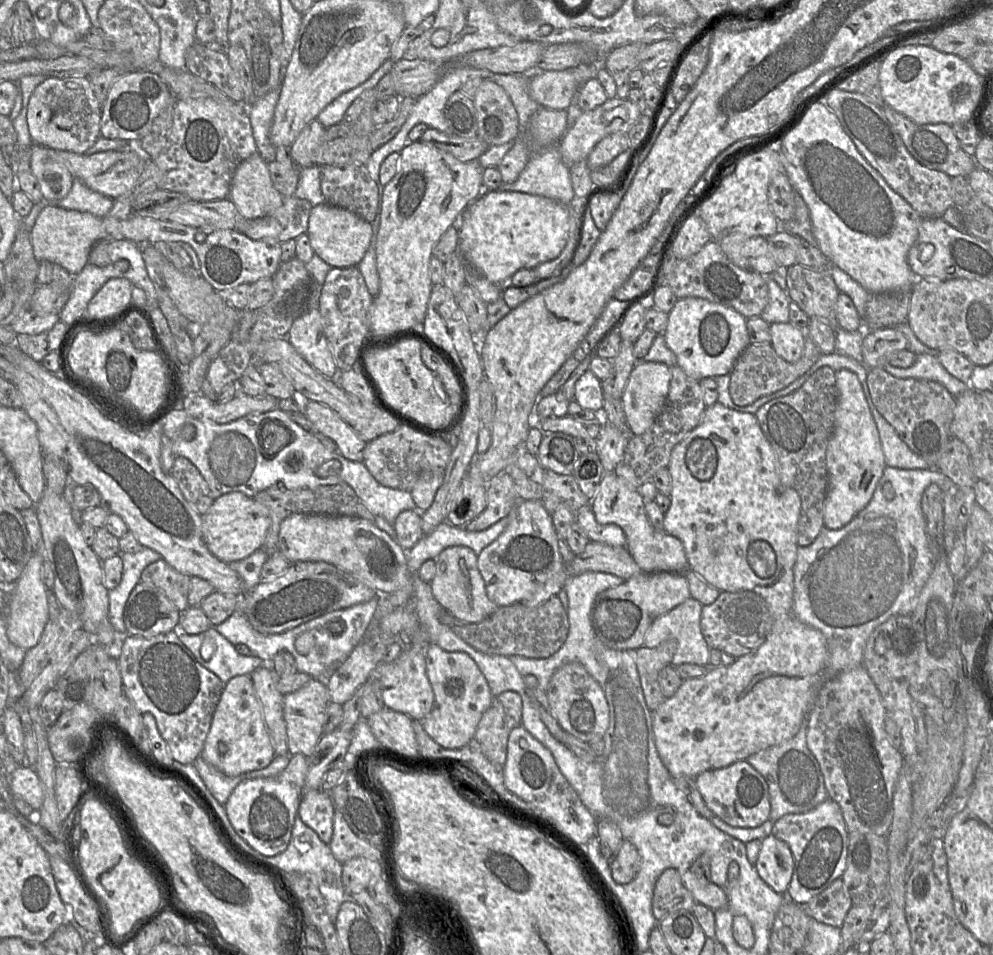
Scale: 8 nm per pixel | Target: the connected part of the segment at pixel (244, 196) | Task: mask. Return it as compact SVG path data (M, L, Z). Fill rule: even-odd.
M258 151L235 170L229 199L248 220L272 214L282 205L282 197L271 180L269 163Z

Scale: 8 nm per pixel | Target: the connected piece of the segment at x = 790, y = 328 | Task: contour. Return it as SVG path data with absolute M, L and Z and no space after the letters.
M790 322L769 324L770 345L778 356L789 363L795 363L802 355L806 331L793 326Z

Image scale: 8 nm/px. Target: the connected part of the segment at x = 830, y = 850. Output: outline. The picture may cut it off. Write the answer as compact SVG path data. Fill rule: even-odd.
M830 798L809 812L782 816L771 835L785 842L793 854L793 874L785 894L795 904L805 906L844 873L849 832L839 805Z

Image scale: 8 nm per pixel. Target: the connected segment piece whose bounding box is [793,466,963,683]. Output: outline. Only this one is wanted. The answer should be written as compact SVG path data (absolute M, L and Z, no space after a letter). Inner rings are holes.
M888 466L869 503L847 525L840 529L824 526L810 545L798 546L793 568L793 612L801 622L820 631L826 640L828 656L823 669L823 683L849 668L862 665L865 645L877 626L893 616L911 615L914 611L939 556L939 545L927 533L921 508L923 493L931 484L936 484L944 492L943 554L948 555L963 541L963 530L953 528L955 483L937 469L897 469Z

